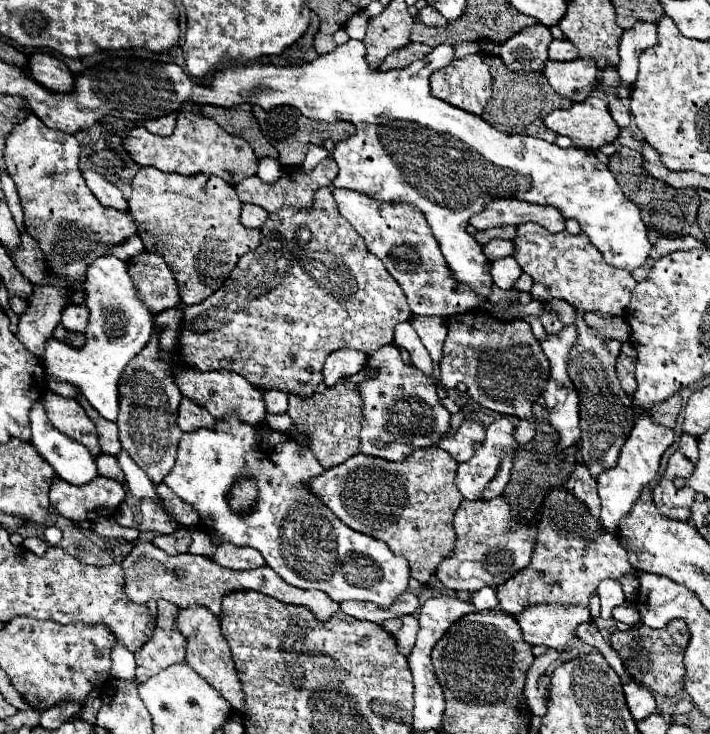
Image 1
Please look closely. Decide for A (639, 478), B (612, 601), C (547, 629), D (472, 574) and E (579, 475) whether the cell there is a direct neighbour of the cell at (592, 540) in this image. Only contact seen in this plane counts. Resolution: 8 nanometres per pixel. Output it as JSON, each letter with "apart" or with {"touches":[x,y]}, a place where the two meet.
{"A":{"touches":[605,528]},"B":{"touches":[604,579]},"C":{"touches":[552,604]},"D":{"touches":[530,560]},"E":{"touches":[582,503]}}

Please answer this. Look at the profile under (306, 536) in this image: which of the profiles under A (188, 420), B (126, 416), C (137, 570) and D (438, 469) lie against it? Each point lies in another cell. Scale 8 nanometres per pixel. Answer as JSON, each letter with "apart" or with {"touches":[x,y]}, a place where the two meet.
{"A":{"touches":[203,428]},"B":{"touches":[175,459]},"C":{"touches":[301,588]},"D":{"touches":[353,528]}}

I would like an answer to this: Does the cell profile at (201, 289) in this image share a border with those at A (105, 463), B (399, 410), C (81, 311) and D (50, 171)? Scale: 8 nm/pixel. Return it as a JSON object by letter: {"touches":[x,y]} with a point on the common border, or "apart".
{"A":"apart","B":"apart","C":"apart","D":{"touches":[134,221]}}

